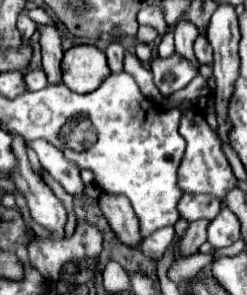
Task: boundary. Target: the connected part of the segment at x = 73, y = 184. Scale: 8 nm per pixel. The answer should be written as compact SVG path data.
M32 140L32 142L26 142L26 146L32 148L38 154L38 160L40 160L42 168L56 182L60 182L62 188L70 196L80 196L84 192L84 184L80 180L80 170L76 166L72 166L68 160L64 160L60 150L50 146L46 140Z

